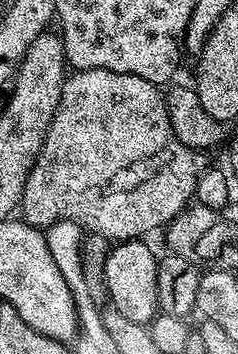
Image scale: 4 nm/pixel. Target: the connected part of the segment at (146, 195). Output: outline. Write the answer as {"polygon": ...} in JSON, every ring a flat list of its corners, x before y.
{"polygon":[[81,69,72,72,64,80,61,87,61,103,57,103,57,111,53,115,53,123,45,135,45,143,41,147,39,158,35,160,35,165,27,176,21,202,22,220,29,225,46,227,57,223,59,220,73,219,79,222,84,230,99,233,112,243,146,238,148,236,146,233,151,233,154,229,159,228,162,230,170,225,184,209,192,204,199,177,209,165,209,161,203,157,206,156,200,150,185,147,185,143,181,143,181,139,177,139,177,135,173,135,169,123,166,96,153,83,149,83,137,75,105,71,104,69]]}

